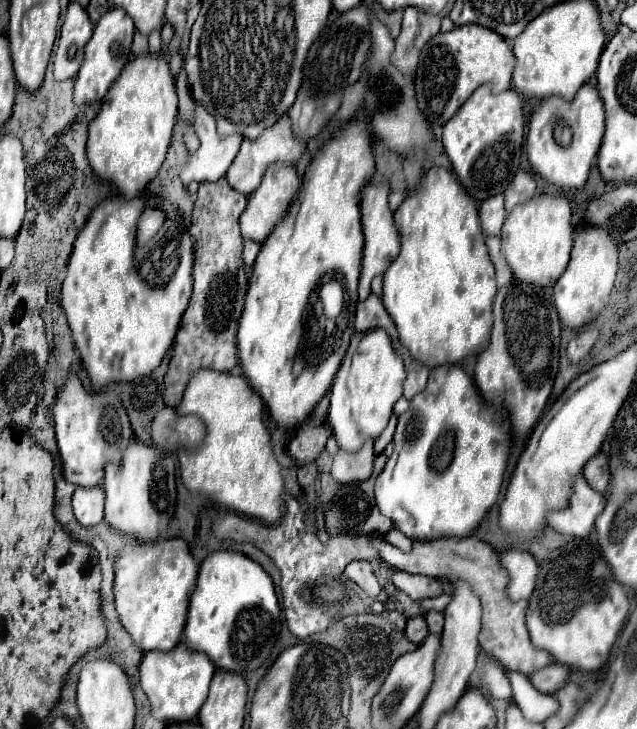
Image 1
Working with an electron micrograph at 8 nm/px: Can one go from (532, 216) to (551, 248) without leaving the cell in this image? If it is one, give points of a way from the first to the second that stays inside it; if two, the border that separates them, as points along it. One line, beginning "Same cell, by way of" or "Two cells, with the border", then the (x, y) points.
Same cell, by way of (542, 233)

